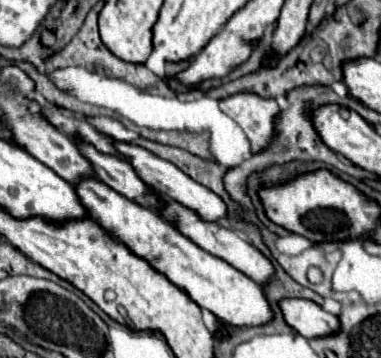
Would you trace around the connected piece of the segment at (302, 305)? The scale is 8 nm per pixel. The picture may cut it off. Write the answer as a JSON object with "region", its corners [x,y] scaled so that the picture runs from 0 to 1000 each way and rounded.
{"region":[[[745,835],[735,841],[735,863],[756,908],[793,941],[840,947],[892,925],[892,891],[808,835]]]}

